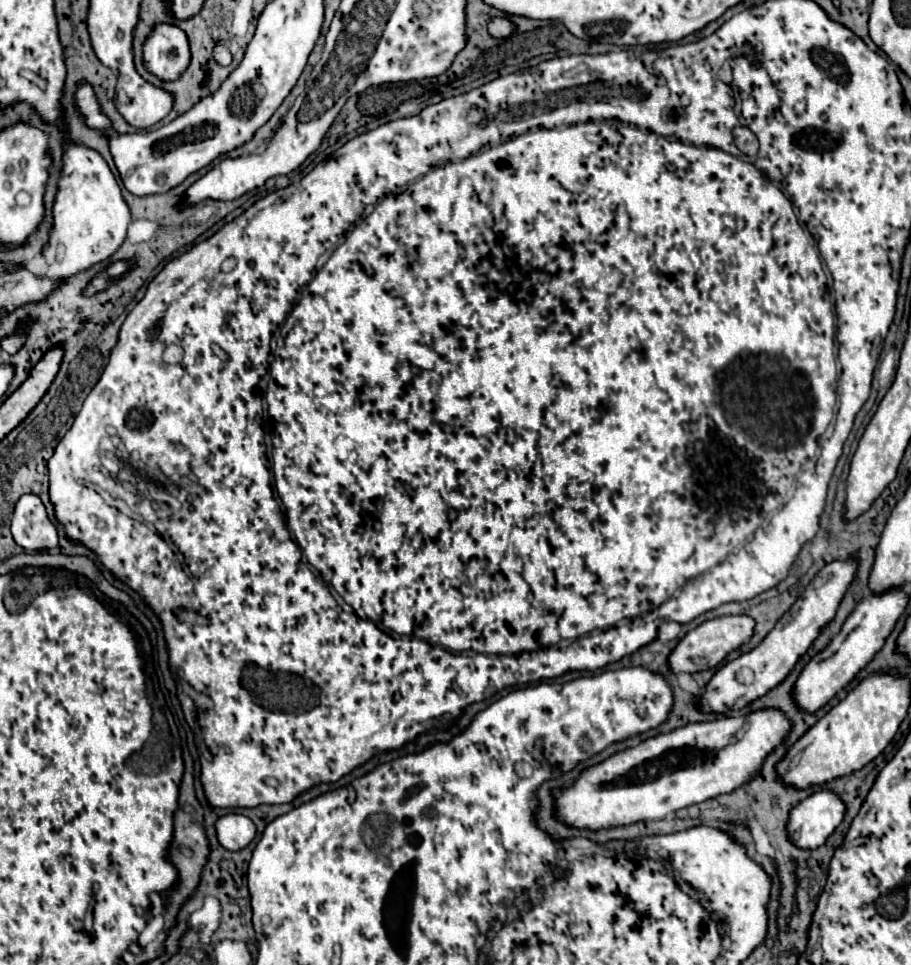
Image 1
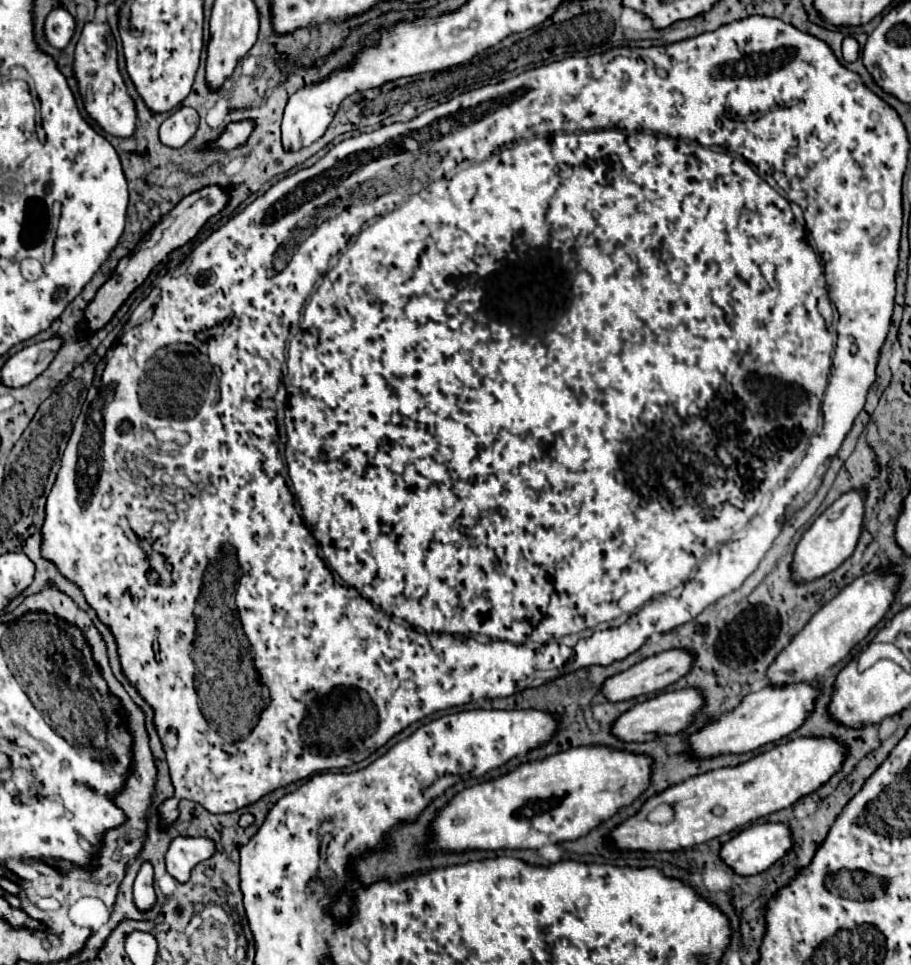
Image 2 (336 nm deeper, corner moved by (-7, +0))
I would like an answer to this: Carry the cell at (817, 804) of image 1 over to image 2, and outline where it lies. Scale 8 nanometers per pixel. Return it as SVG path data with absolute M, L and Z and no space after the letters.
M763 822L763 824L753 824L749 828L745 828L737 836L733 836L729 842L725 842L723 848L721 848L721 858L737 874L741 874L741 876L753 876L753 874L759 874L759 872L765 872L767 868L771 868L793 846L795 846L793 832L789 830L787 824L783 824L783 822Z

